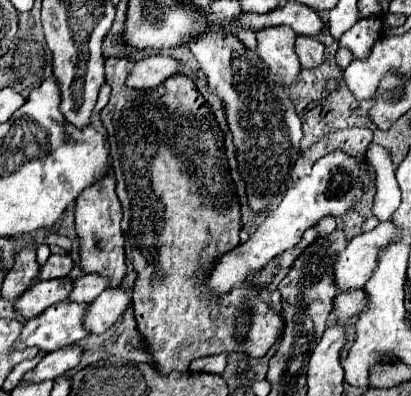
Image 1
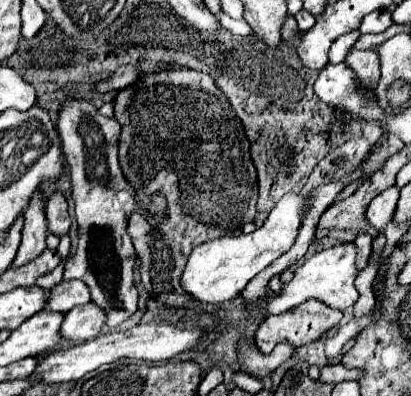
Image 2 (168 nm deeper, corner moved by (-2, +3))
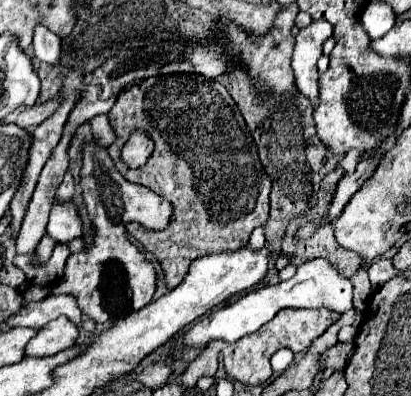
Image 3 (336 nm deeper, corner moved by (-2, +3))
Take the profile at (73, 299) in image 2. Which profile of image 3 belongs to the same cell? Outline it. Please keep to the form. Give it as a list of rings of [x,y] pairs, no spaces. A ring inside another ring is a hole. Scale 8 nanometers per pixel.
[[[48,295],[42,301],[28,303],[18,313],[8,317],[4,321],[4,327],[6,329],[12,329],[12,327],[42,329],[46,323],[50,323],[50,321],[54,321],[58,317],[66,317],[76,325],[80,323],[82,311],[78,311],[76,299],[72,295]]]

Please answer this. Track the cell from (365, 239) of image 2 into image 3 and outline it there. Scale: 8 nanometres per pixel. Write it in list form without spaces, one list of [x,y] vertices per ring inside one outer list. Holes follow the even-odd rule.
[[[362,267],[358,275],[354,275],[352,287],[354,287],[354,309],[364,311],[366,309],[366,301],[370,297],[370,279],[366,275],[366,267]]]

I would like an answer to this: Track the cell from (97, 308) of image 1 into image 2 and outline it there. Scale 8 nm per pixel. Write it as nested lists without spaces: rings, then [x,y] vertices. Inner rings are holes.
[[[90,301],[82,307],[74,307],[72,311],[68,311],[60,331],[64,339],[70,339],[74,343],[86,343],[100,335],[106,319],[106,311]]]

